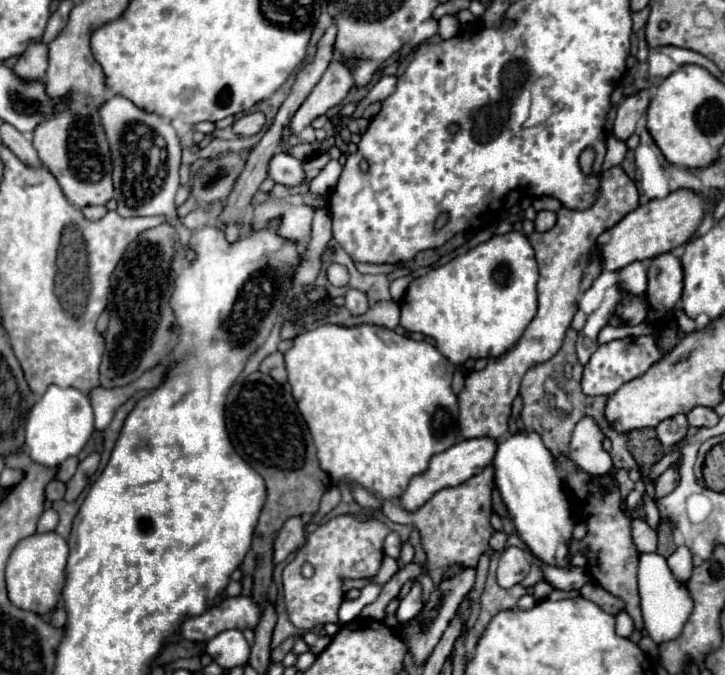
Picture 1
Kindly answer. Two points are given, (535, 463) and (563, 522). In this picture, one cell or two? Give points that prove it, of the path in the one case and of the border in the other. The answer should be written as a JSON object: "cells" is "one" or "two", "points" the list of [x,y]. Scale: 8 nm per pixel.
{"cells":"one","points":[[550,493]]}

